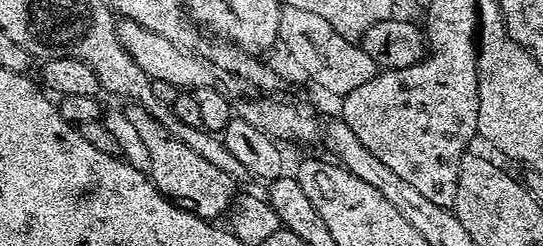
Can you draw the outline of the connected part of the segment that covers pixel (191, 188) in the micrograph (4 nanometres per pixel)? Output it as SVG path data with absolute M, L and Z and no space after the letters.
M127 102L124 110L128 121L132 121L132 126L148 148L148 174L158 192L165 195L170 202L177 203L180 209L201 219L214 221L219 218L217 215L225 216L236 194L236 180L228 177L228 173L223 170L216 169L212 161L204 161L200 153L188 149L184 141L178 141L168 133L164 125L137 102Z

